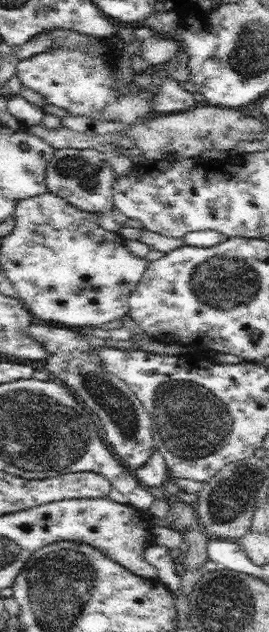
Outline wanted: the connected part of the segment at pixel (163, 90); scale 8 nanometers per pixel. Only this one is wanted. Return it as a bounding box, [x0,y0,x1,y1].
[154,78,199,113]

